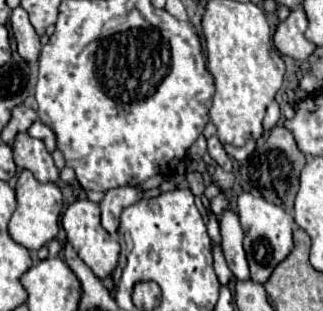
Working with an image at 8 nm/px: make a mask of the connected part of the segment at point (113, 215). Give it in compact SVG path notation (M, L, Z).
M121 186L113 188L105 194L101 202L101 224L109 234L115 234L119 228L119 216L121 212L143 198L141 186Z

